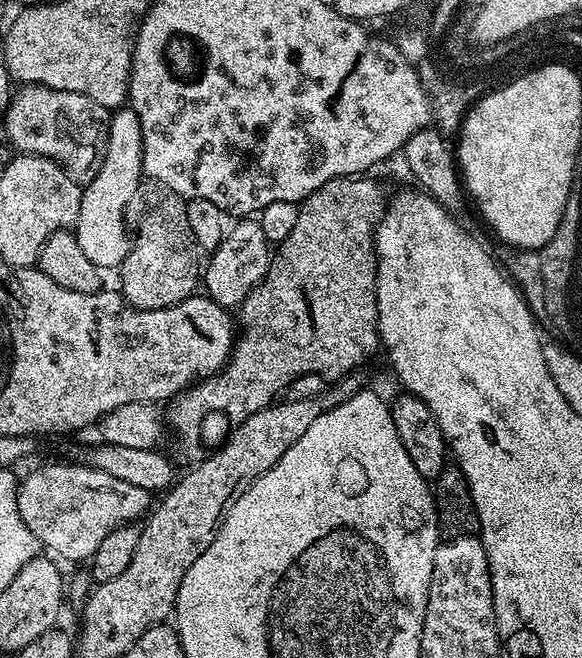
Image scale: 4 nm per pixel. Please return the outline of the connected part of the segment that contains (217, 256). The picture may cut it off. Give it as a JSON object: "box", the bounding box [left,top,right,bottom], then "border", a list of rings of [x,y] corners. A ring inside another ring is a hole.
{"box":[202,218,270,310],"border":[[[240,218],[225,231],[220,245],[211,249],[202,268],[203,291],[214,302],[229,310],[239,309],[240,303],[250,295],[262,277],[268,272],[270,243],[262,232],[259,219]],[[269,249],[269,252],[268,252]]]}

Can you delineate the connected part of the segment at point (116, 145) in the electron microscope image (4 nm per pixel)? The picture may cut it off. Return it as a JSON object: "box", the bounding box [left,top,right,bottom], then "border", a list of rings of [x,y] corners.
{"box":[74,106,142,270],"border":[[[121,106],[111,113],[106,124],[106,139],[102,144],[102,159],[96,175],[83,185],[80,193],[80,213],[74,229],[78,246],[90,262],[101,270],[119,269],[128,253],[126,213],[130,198],[142,187],[142,126],[131,106]]]}

